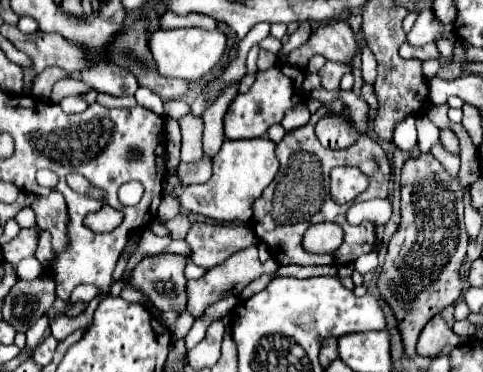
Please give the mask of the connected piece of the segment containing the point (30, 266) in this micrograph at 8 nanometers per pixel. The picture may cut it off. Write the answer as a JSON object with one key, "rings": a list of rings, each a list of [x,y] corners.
{"rings":[[[34,256],[23,259],[16,269],[18,278],[22,280],[33,280],[40,276],[43,271],[43,266]]]}

